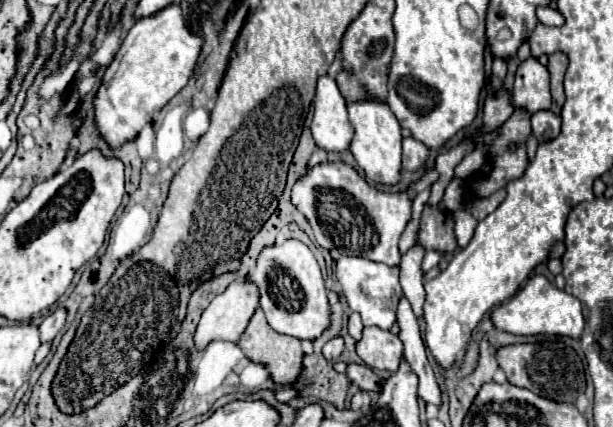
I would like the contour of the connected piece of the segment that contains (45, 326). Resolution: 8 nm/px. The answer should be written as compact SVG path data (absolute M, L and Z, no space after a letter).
M58 308L54 310L52 314L48 314L42 324L38 326L40 328L40 342L52 342L56 338L56 334L64 328L64 322L66 322L66 310Z

